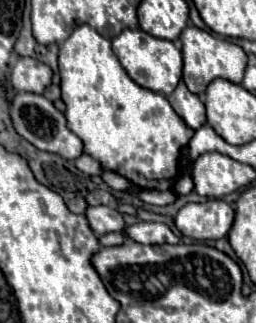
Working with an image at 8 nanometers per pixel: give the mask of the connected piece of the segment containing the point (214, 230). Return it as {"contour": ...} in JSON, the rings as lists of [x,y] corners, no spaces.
{"contour":[[[207,199],[205,203],[187,203],[175,217],[177,229],[193,239],[221,239],[233,225],[233,209],[223,199]]]}

